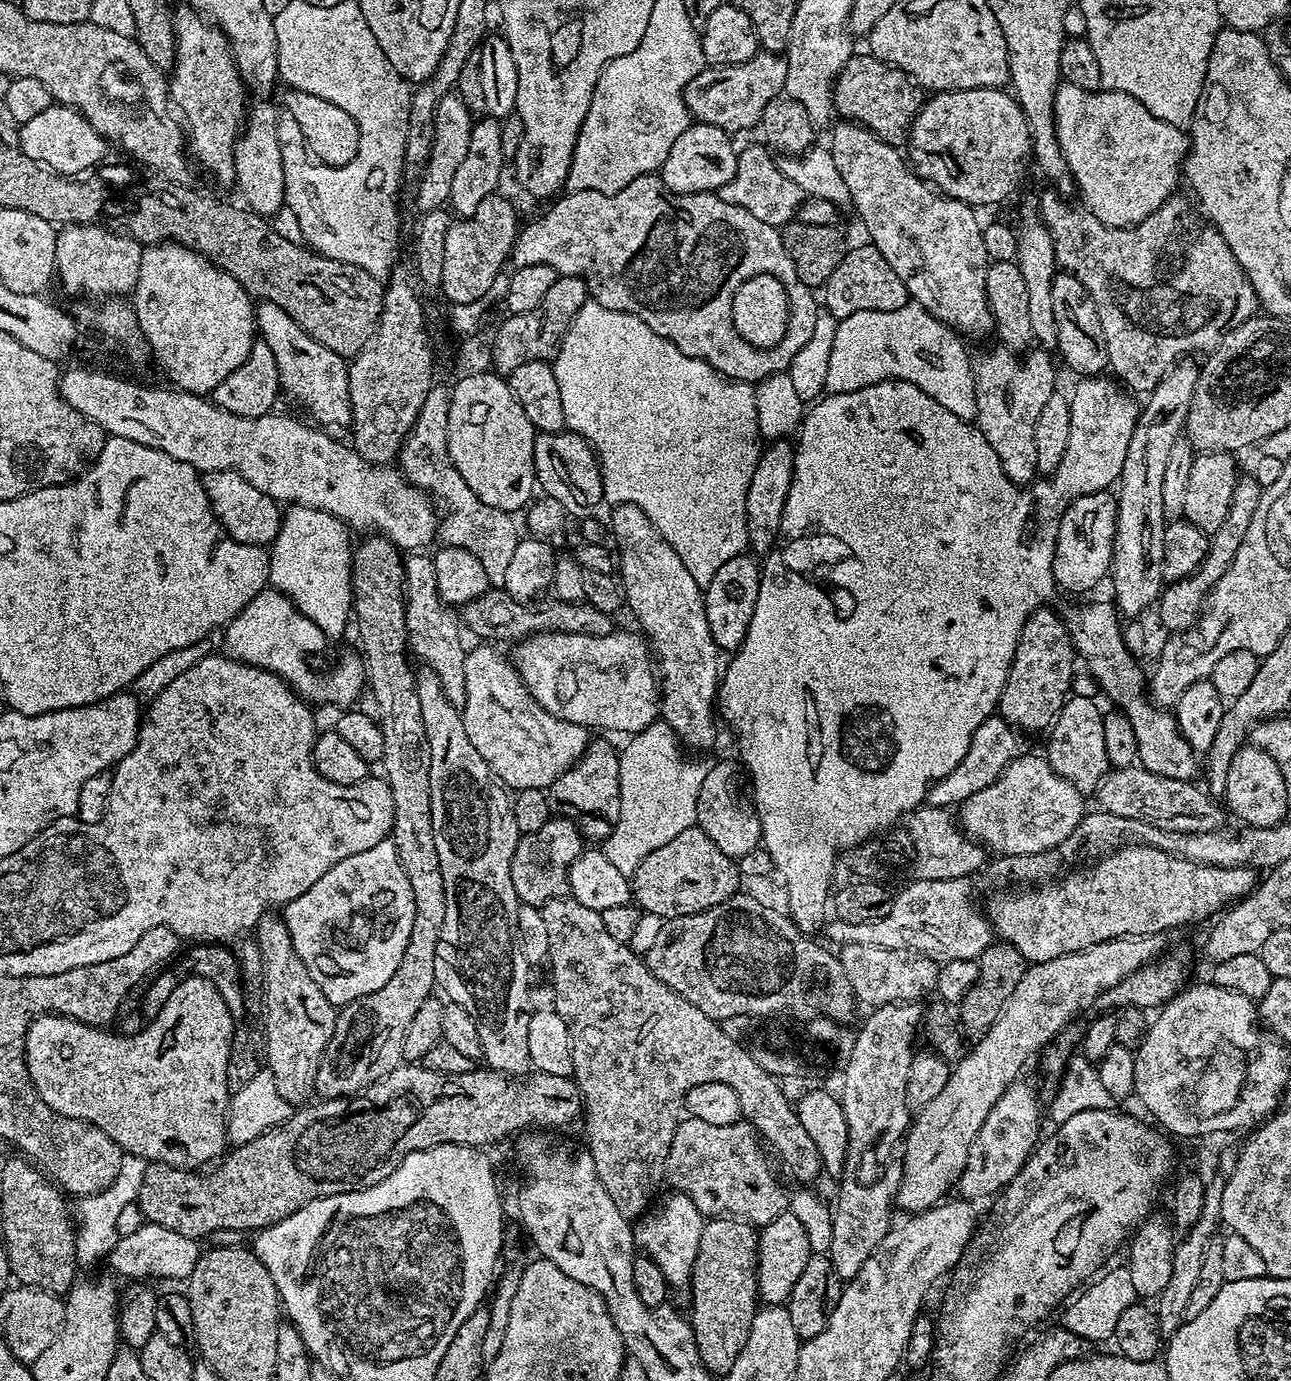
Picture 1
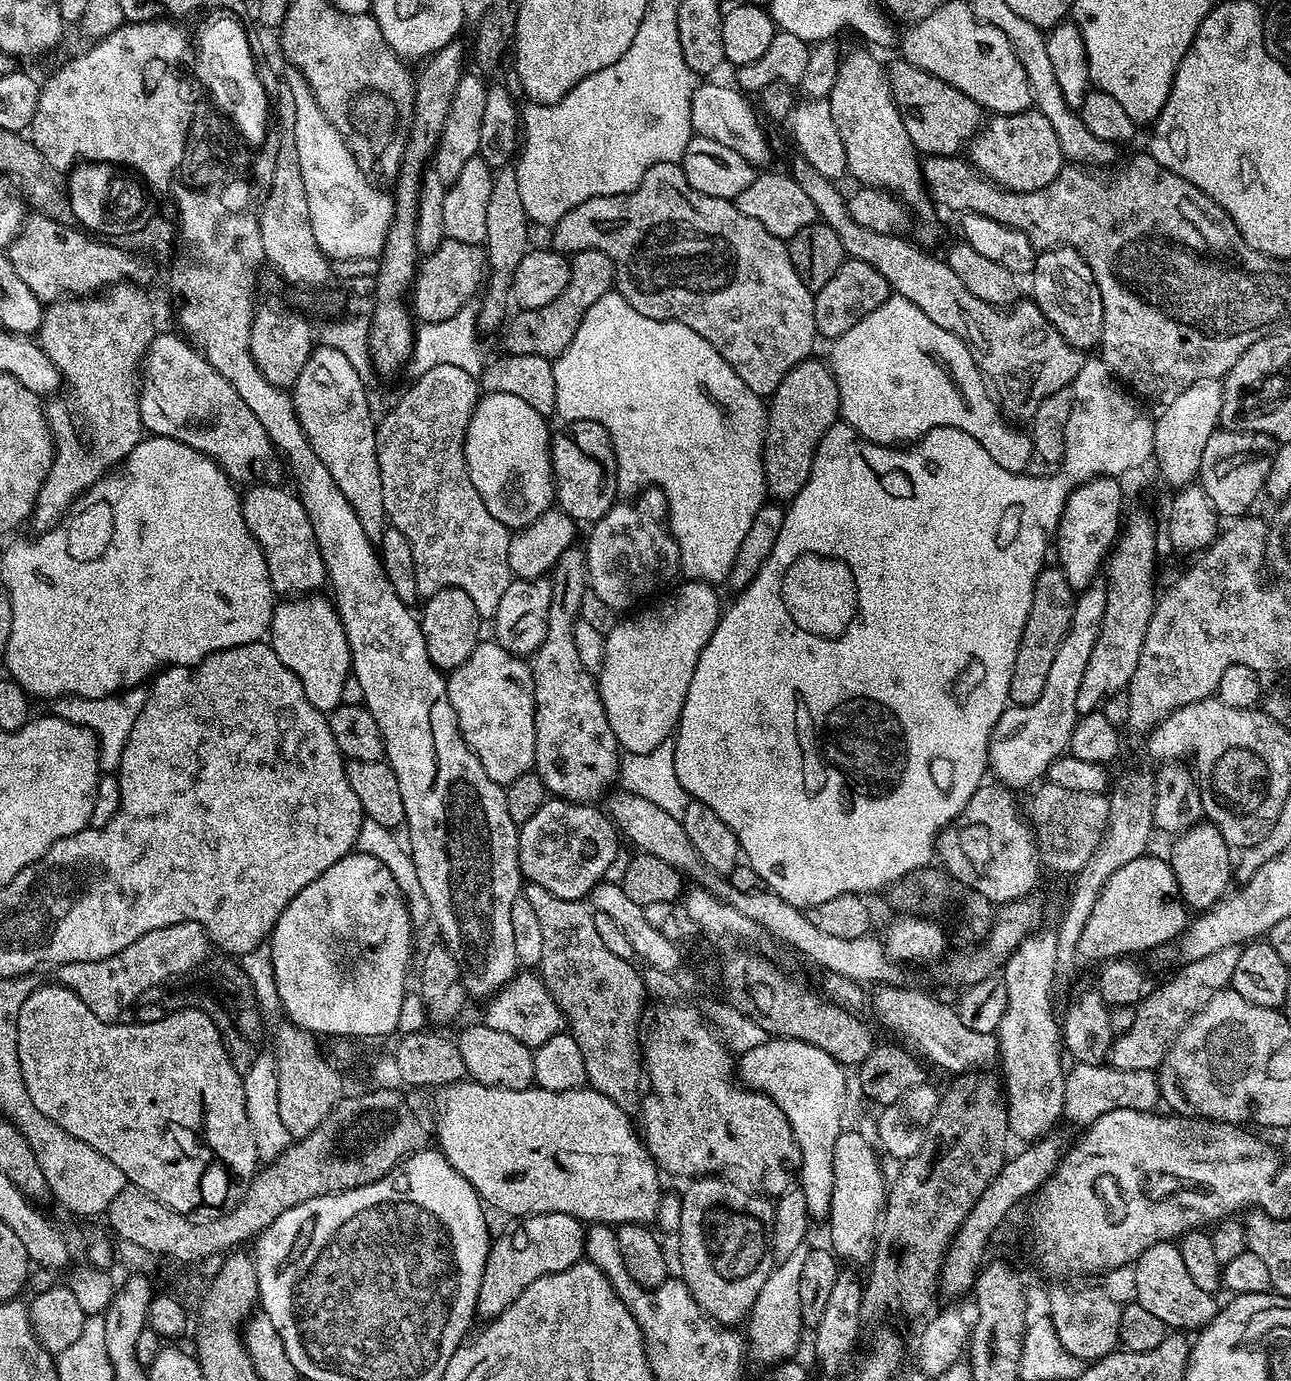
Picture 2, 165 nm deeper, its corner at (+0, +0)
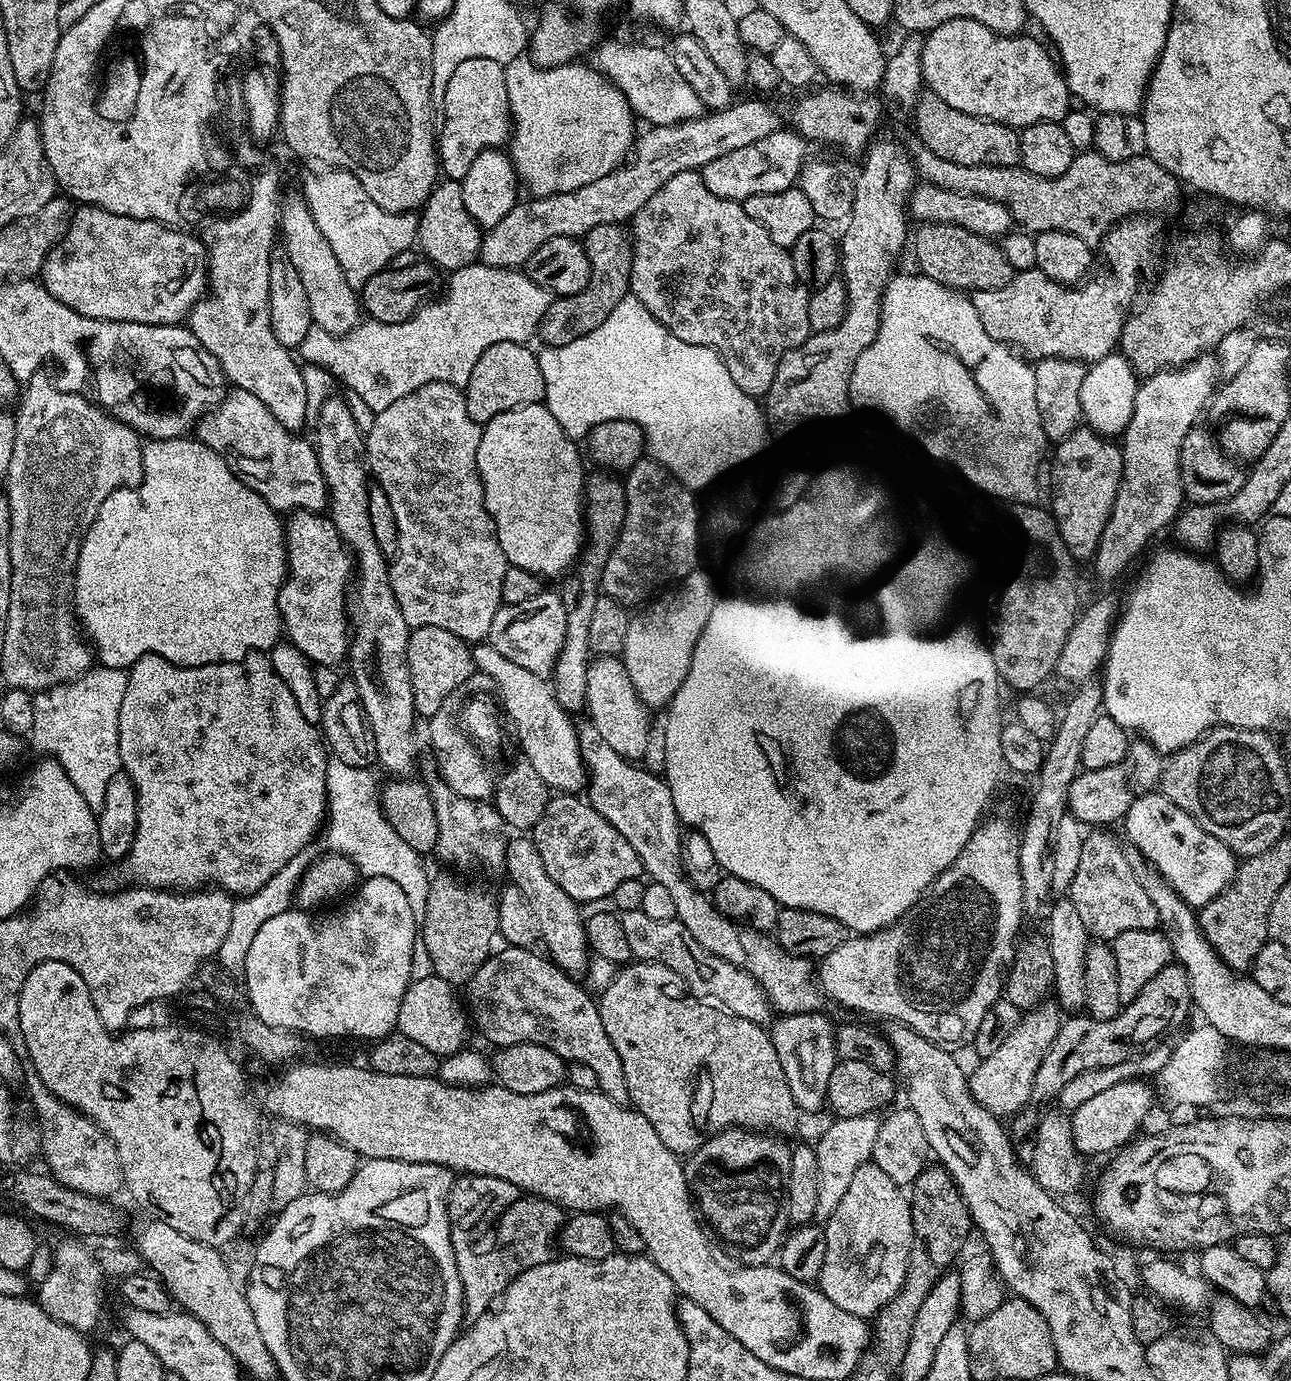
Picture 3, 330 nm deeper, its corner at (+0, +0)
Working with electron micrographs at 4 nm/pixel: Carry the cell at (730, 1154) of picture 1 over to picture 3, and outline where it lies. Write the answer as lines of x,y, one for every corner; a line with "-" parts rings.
645,960
623,965
610,986
599,993
598,1005
602,1024
622,1060
631,1107
654,1126
658,1138
662,1138
671,1152
696,1152
707,1137
726,1128
771,1130
776,1134
795,1130
798,1109
794,1094
790,1094
790,1082
782,1074
778,1050
774,1050
765,1025
738,1018
711,1002
698,999
670,966

